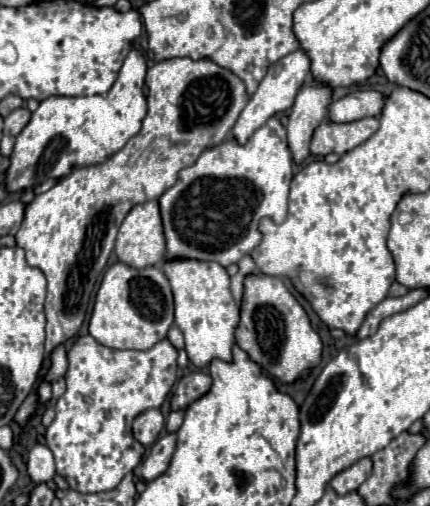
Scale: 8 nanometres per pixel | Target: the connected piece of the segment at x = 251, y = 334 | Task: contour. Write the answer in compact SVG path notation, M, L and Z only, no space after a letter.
M248 273L244 277L236 343L250 355L250 359L260 363L264 371L286 383L306 375L310 367L320 363L322 353L322 341L312 329L302 305L286 289L280 277L270 277L266 273Z

